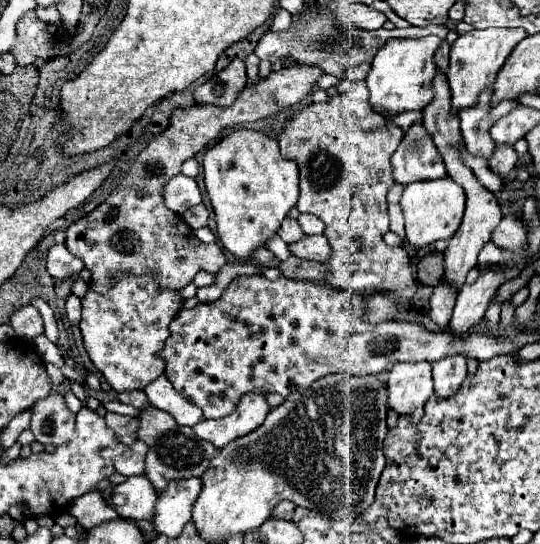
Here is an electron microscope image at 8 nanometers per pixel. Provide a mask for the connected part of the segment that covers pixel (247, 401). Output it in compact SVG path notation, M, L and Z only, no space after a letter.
M244 394L236 406L236 410L220 420L202 420L194 426L194 432L198 438L208 440L216 448L224 448L228 442L256 430L266 414L270 412L270 406L266 402L264 394Z

